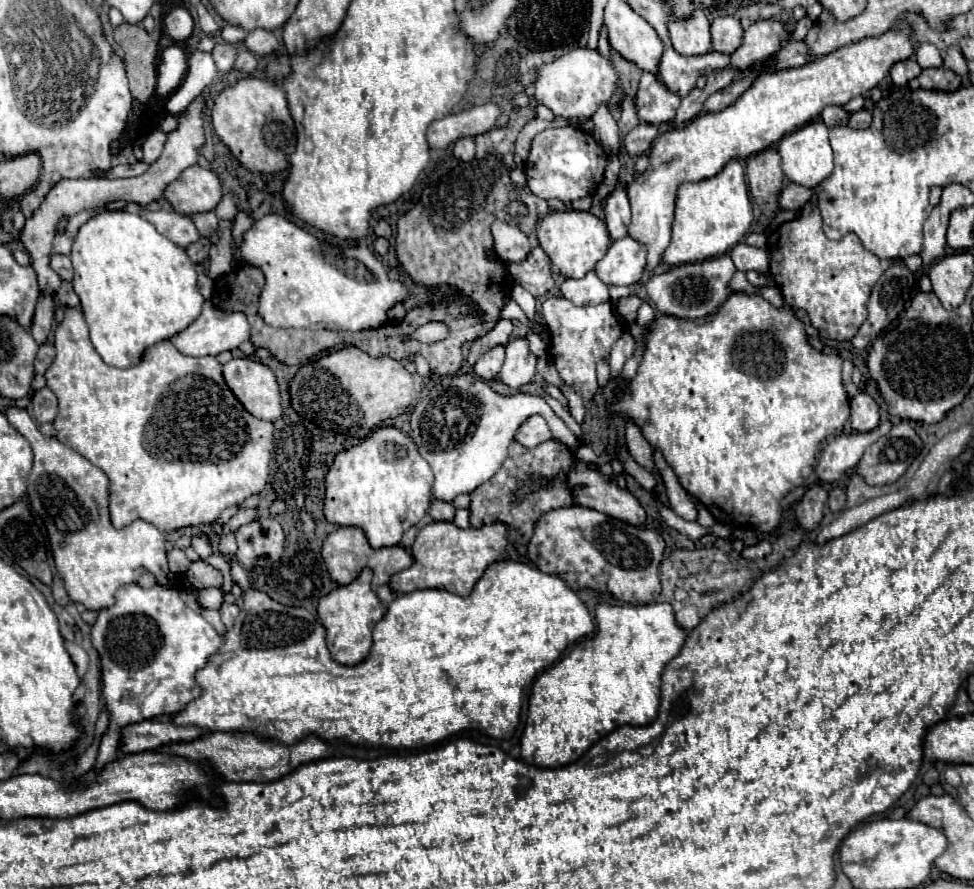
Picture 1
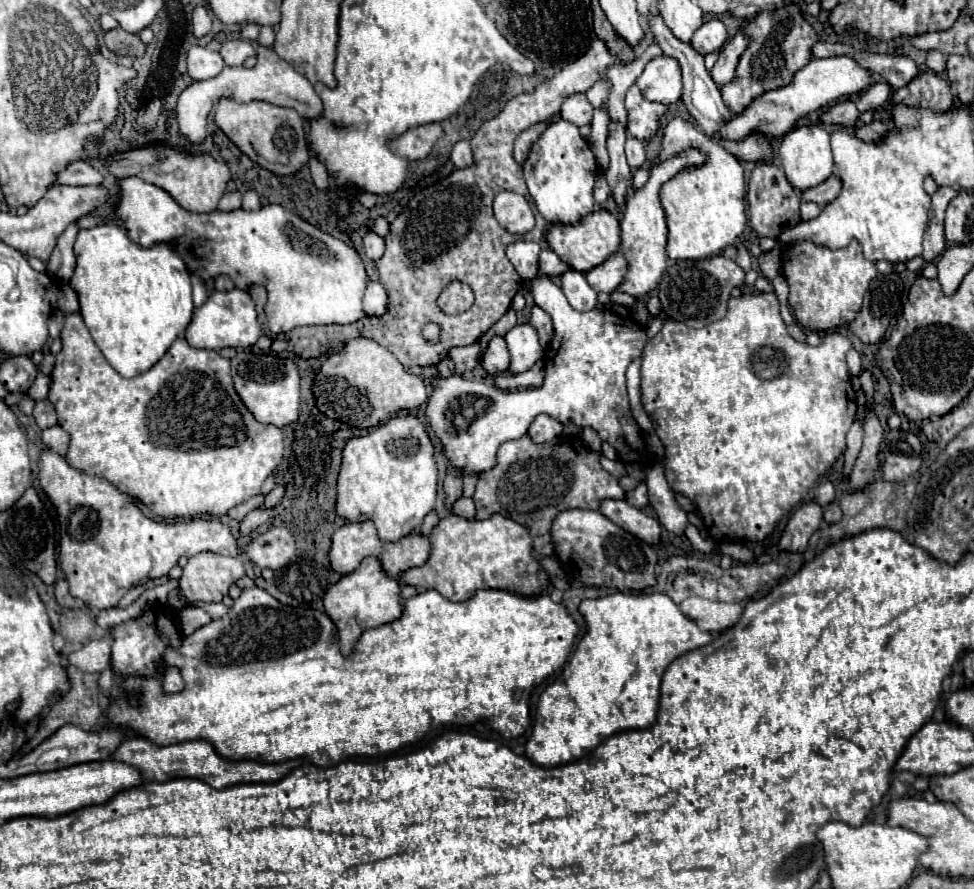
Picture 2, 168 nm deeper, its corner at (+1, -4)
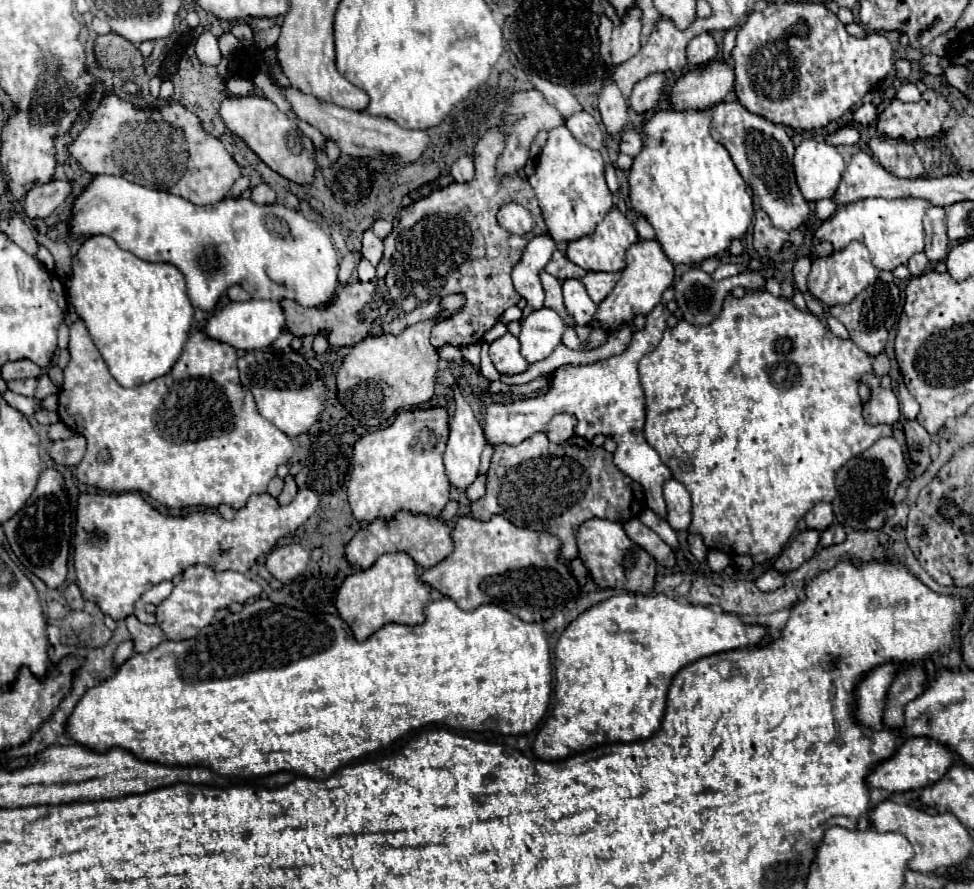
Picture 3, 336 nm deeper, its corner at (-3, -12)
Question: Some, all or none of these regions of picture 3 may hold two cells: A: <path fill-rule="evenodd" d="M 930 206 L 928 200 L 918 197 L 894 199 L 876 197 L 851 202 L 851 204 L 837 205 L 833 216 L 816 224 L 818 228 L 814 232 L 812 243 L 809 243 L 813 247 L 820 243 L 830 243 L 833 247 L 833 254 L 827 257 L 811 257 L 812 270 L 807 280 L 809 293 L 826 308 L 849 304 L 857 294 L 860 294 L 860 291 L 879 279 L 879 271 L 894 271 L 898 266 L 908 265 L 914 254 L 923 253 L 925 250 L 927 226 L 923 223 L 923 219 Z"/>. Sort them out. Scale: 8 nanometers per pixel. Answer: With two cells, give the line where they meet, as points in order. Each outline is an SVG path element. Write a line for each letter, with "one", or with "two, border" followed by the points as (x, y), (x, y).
A: two, border (833, 252), (838, 251), (850, 241), (859, 241), (869, 251), (871, 262), (879, 270)

